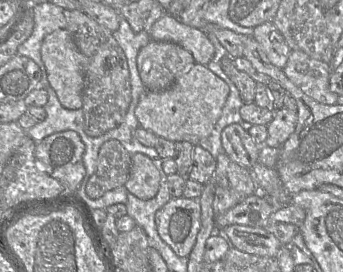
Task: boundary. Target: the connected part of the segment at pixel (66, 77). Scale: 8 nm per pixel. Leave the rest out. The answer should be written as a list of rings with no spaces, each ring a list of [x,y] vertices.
[[[58,29],[46,35],[40,53],[47,80],[60,104],[66,109],[82,109],[86,58],[77,48],[70,32]]]

